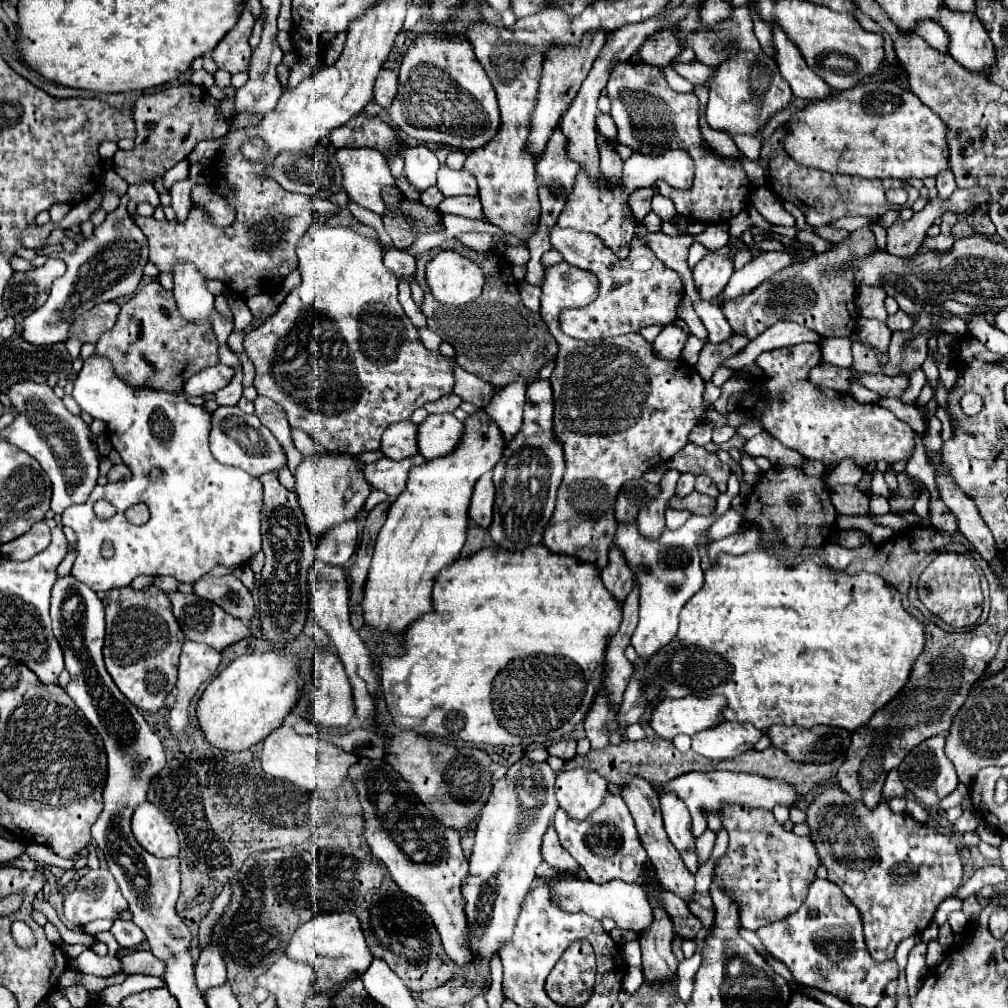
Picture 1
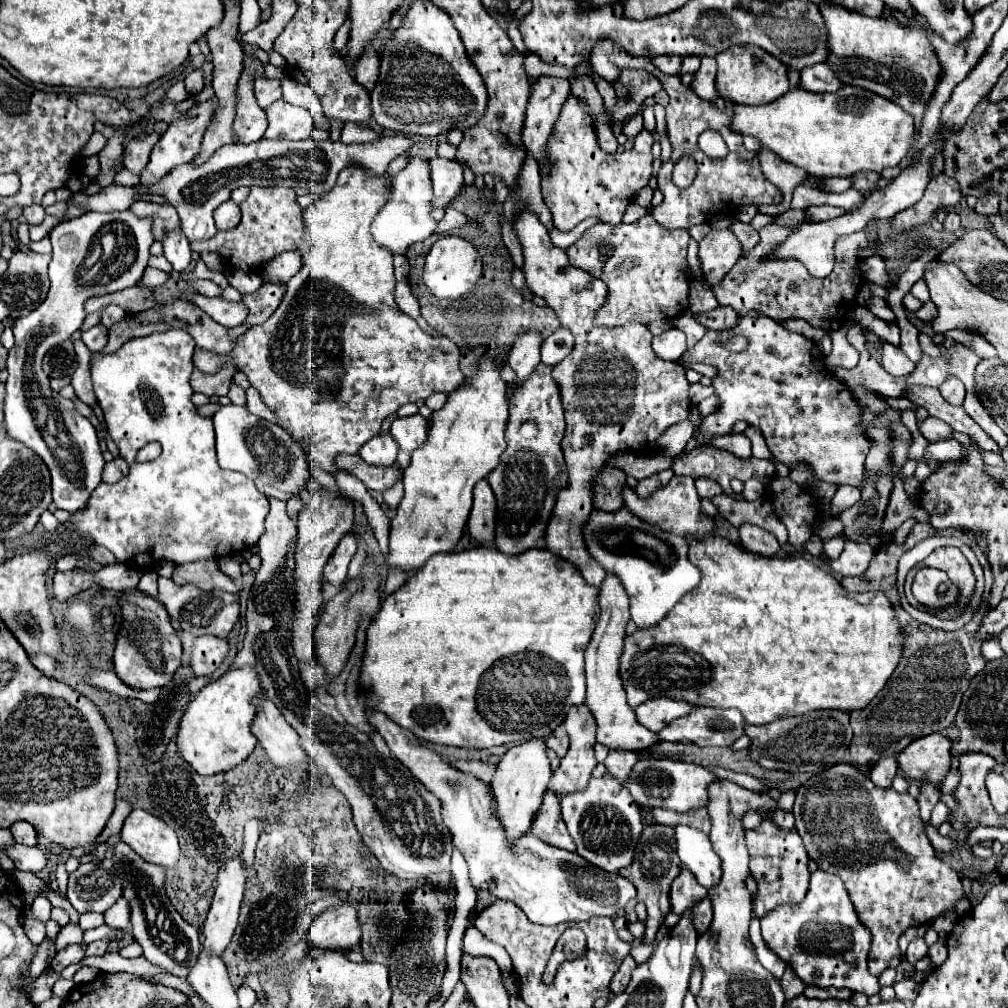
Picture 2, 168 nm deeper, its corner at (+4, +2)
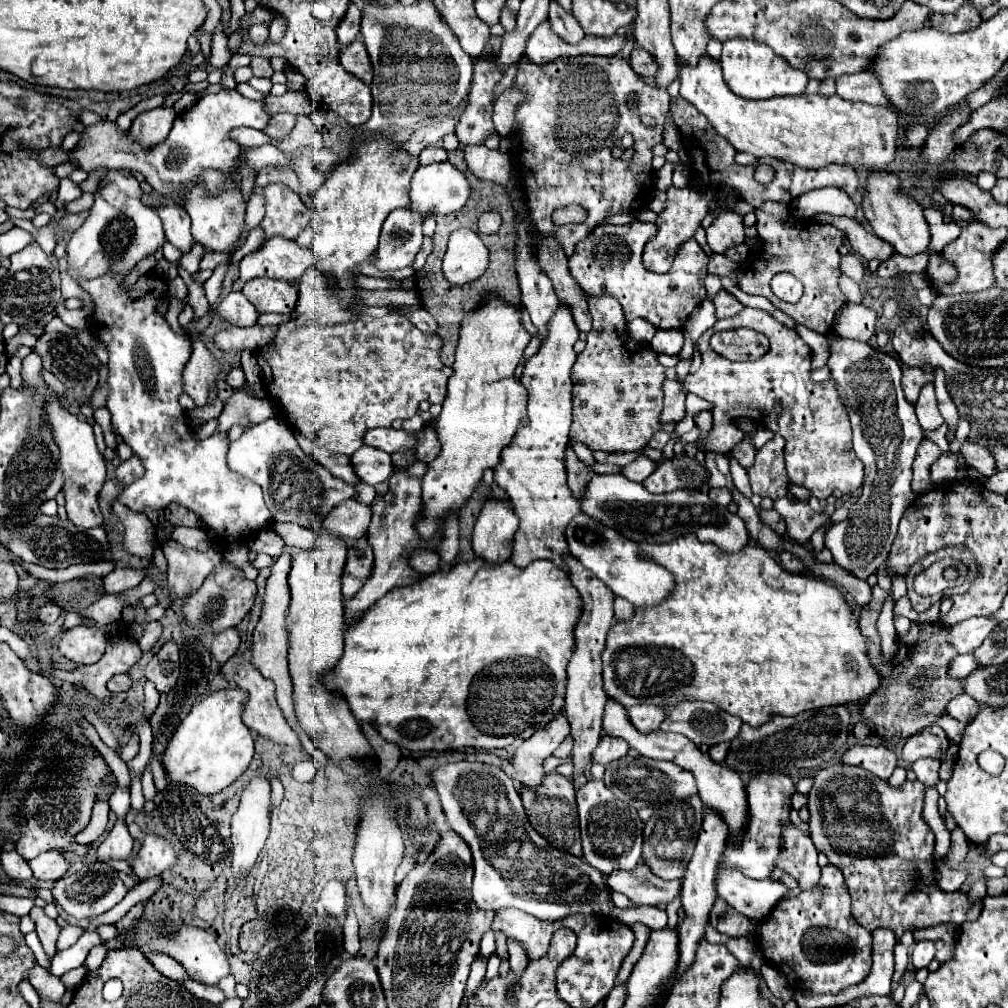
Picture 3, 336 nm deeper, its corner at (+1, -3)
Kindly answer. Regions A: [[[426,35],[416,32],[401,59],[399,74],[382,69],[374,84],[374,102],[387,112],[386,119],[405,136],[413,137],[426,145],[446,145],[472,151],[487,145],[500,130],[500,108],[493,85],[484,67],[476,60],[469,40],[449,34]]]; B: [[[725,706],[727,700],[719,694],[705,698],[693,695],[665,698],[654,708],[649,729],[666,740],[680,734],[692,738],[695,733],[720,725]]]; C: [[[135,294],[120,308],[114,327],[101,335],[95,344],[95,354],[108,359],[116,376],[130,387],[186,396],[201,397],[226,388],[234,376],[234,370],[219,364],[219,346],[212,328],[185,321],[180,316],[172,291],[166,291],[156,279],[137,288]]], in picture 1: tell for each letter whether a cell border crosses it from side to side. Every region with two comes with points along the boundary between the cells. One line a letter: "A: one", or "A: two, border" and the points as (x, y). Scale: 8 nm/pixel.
A: two, border (397, 74), (396, 95), (392, 104), (385, 110)
B: one
C: two, border (218, 364), (207, 366), (196, 372), (182, 386), (182, 390), (185, 393)

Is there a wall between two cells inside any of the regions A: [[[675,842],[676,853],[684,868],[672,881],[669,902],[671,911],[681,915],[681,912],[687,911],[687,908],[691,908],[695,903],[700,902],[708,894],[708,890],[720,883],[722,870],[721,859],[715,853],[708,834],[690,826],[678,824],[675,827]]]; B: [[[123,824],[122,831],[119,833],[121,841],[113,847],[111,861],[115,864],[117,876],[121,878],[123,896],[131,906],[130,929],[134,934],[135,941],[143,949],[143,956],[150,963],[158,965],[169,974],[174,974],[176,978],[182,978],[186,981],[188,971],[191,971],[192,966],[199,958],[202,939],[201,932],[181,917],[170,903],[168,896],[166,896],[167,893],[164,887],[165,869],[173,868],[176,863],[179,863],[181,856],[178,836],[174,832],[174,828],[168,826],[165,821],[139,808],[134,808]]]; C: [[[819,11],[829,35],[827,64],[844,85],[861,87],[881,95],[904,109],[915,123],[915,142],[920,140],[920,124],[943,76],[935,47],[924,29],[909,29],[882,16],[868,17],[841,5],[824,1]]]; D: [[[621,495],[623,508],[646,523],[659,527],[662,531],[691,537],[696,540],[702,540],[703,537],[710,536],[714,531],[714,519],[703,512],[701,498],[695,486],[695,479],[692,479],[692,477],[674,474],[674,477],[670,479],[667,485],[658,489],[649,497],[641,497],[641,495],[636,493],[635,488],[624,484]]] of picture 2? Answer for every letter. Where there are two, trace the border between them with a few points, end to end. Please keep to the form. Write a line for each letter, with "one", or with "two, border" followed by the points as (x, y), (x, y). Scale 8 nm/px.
A: two, border (684, 867), (696, 879), (707, 890)
B: two, border (121, 841), (125, 842), (148, 862), (154, 862), (165, 868)
C: one
D: one

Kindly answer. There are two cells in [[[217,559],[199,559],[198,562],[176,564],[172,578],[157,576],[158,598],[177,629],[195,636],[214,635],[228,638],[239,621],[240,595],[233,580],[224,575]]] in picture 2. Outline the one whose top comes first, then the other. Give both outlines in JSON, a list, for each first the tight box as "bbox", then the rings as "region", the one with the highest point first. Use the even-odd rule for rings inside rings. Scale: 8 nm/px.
[{"bbox":[172,559,238,594],"region":[[[199,559],[198,562],[176,564],[172,581],[180,586],[192,584],[204,591],[221,590],[238,594],[238,587],[220,571],[218,565],[217,559]]]},{"bbox":[156,576,240,638],"region":[[[157,576],[156,579],[159,591],[157,600],[165,605],[166,612],[177,629],[195,636],[214,635],[217,638],[228,638],[239,621],[240,595],[221,590],[204,591],[192,584],[180,586],[172,578]]]}]

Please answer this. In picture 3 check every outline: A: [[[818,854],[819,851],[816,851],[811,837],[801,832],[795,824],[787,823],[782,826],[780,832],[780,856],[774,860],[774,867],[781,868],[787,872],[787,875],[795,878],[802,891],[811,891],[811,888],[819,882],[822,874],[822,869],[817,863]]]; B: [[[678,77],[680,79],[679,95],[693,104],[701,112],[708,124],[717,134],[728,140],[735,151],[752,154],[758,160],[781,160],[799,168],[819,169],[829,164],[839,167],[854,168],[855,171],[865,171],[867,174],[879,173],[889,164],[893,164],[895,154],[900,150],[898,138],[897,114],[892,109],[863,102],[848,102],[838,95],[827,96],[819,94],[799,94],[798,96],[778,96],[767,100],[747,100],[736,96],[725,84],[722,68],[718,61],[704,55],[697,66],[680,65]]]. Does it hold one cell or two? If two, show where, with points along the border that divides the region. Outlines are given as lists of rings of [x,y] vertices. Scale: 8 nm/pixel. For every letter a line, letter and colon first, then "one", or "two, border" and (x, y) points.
A: one
B: one

